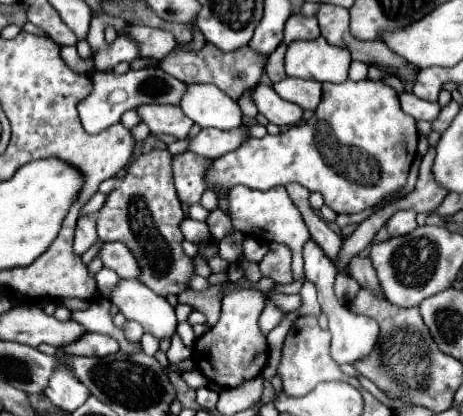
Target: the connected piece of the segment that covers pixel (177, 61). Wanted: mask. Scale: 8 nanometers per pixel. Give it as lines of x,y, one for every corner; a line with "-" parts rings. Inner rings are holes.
178,43
176,49
172,53
168,53
168,57
164,57
160,61
160,67
166,73
170,73
172,77
176,77
176,79
180,79
184,83
212,83
218,89
222,89
228,97
240,99
240,95
246,89
252,89
252,87
256,87
260,83
266,61
268,61
268,57
262,55
262,53
252,51
250,45
244,45
244,47
240,47
236,51
230,51
230,53
224,53
212,43
204,43
204,47
198,49
198,51
186,49
184,45

